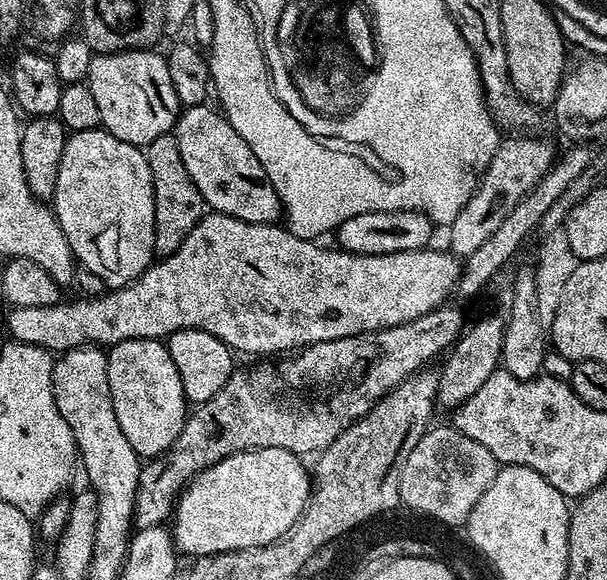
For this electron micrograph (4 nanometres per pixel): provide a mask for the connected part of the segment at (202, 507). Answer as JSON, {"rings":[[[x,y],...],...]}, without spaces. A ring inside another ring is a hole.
{"rings":[[[258,449],[257,451],[247,451],[246,453],[234,453],[230,457],[226,457],[222,461],[218,461],[218,465],[214,465],[210,469],[206,469],[201,475],[196,476],[187,487],[184,488],[183,495],[176,505],[174,512],[174,538],[177,548],[181,552],[184,551],[188,557],[199,557],[201,555],[217,555],[223,551],[245,551],[251,547],[264,547],[268,543],[273,543],[275,539],[281,539],[291,531],[293,525],[304,514],[305,507],[308,506],[308,496],[312,494],[313,480],[310,478],[310,471],[304,468],[305,460],[299,455],[290,453],[286,449]]]}

